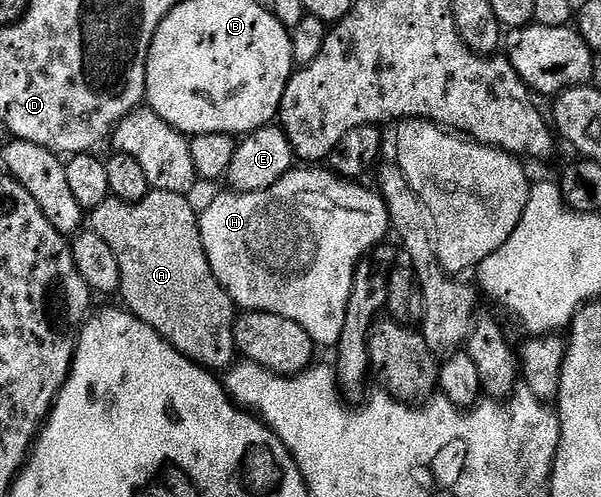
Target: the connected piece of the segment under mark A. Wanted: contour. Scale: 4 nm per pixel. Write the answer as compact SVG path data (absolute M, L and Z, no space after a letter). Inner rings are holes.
M156 190L150 191L138 204L125 204L122 200L108 198L92 209L91 228L99 234L99 238L103 238L103 242L107 242L107 246L111 246L115 254L121 275L119 296L125 299L124 307L154 328L188 360L206 370L218 370L227 367L237 352L237 344L233 340L235 305L211 270L203 250L198 213L193 213L187 201L185 196Z

